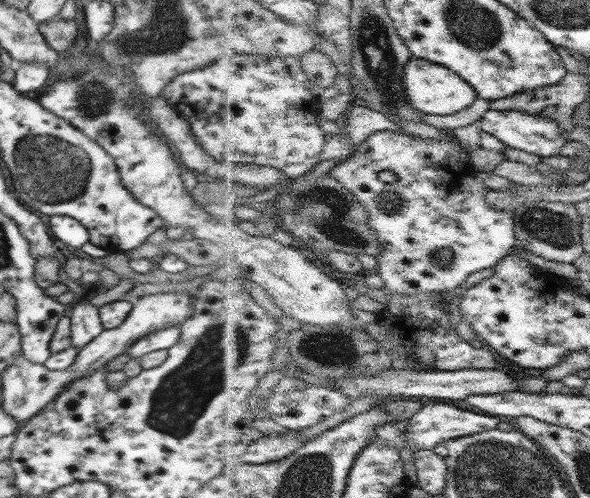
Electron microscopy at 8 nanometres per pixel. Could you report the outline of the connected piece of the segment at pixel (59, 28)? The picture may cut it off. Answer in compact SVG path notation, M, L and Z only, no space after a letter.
M61 16L39 23L38 29L49 48L57 53L72 49L78 32L75 20L67 21Z

